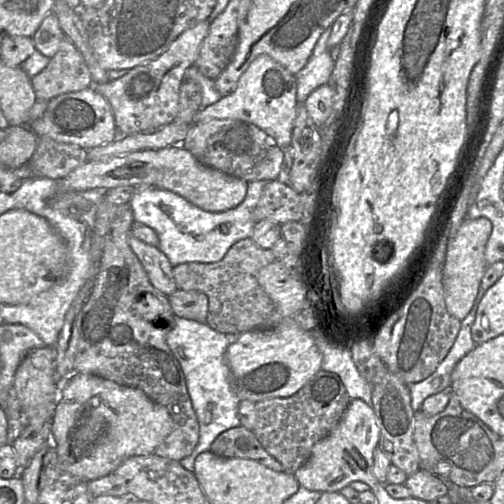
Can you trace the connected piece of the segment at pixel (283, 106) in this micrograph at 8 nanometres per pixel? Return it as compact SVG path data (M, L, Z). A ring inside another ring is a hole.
M269 55L258 56L240 77L235 90L218 102L200 109L192 124L212 119L231 119L251 123L270 135L280 148L289 148L297 116L295 75Z

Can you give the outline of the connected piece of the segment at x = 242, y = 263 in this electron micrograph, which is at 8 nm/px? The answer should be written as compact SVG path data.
M245 238L236 242L222 260L181 263L174 267L173 275L179 289L207 295L209 310L206 323L211 328L230 337L238 337L248 331L275 327L284 320L258 282L260 270L275 260L271 249L261 248L252 238Z

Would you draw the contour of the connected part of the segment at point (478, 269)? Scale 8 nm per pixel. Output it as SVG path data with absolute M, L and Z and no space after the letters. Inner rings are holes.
M486 217L465 219L455 236L448 242L443 266L443 288L448 312L462 320L470 311L480 288L480 282L487 268L484 251L492 230L492 223Z

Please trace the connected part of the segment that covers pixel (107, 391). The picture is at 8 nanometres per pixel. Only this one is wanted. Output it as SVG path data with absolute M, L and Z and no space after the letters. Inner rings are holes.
M79 372L72 374L67 387L69 402L61 395L52 417L51 437L59 466L87 482L113 473L130 457L153 454L173 429L167 408L138 388Z

